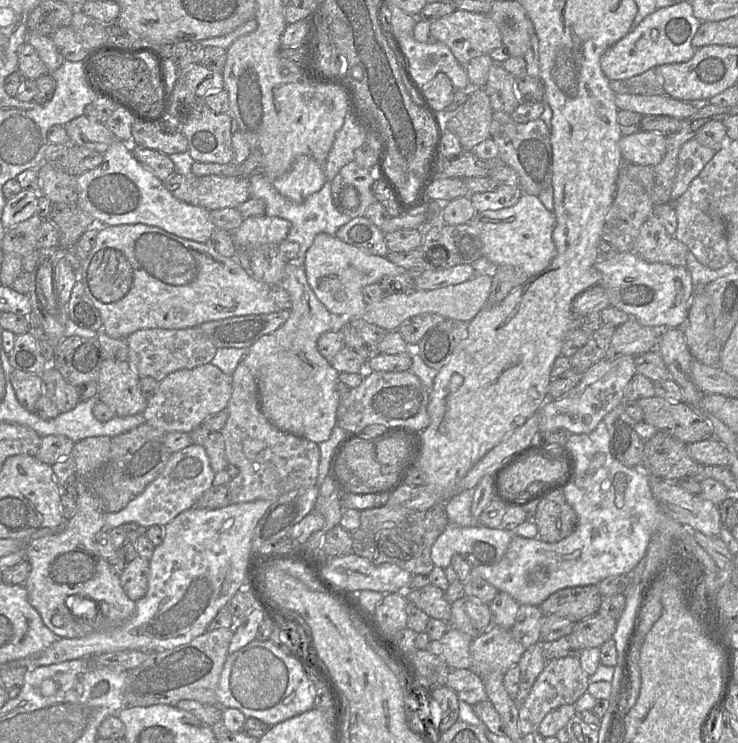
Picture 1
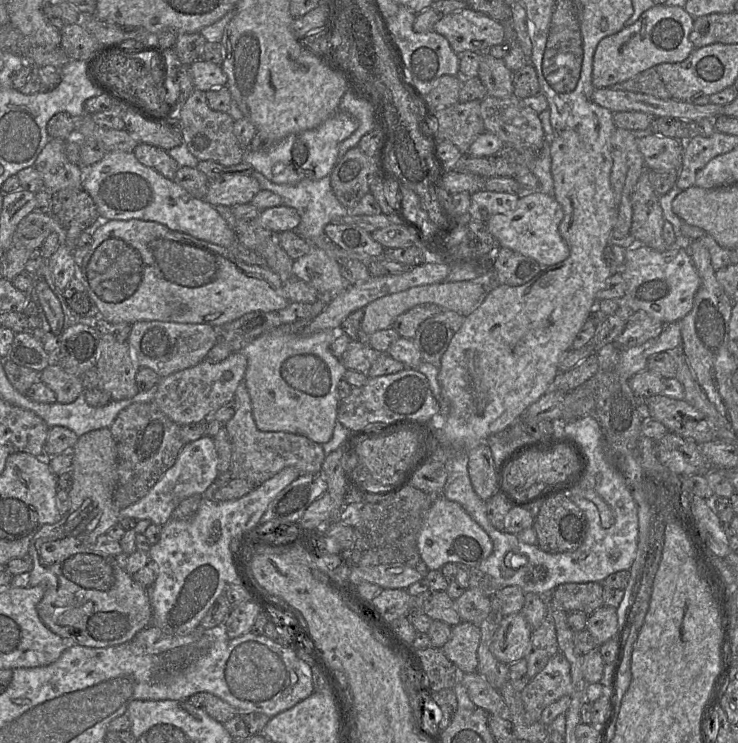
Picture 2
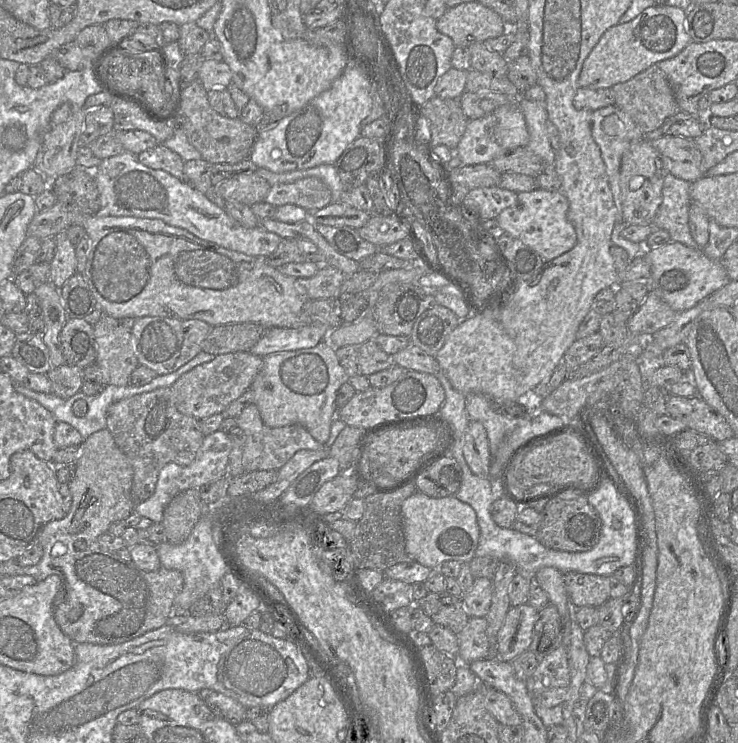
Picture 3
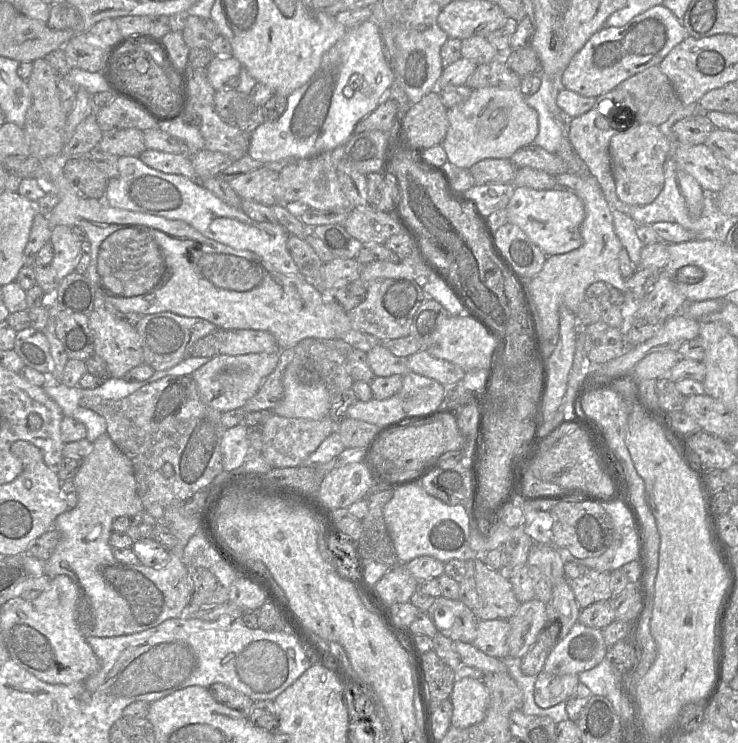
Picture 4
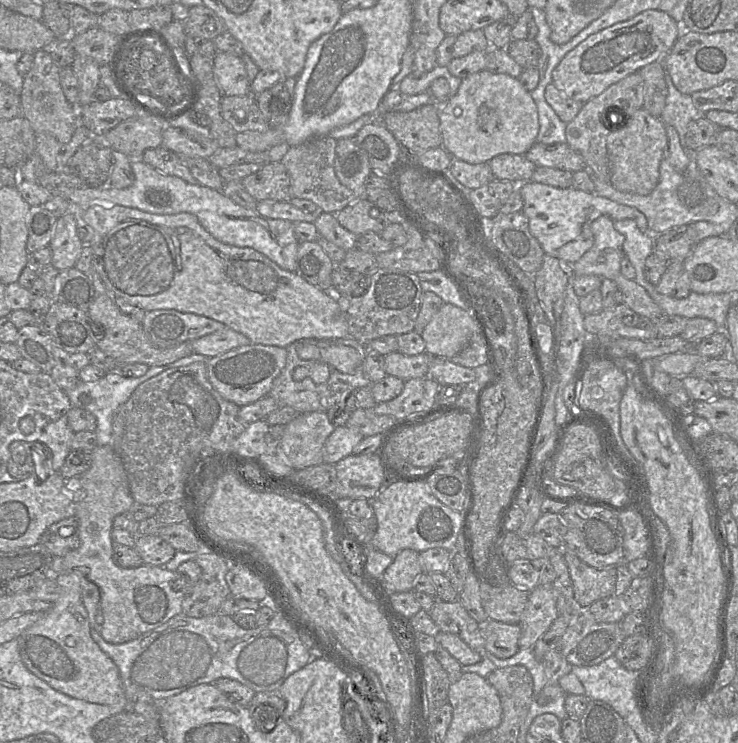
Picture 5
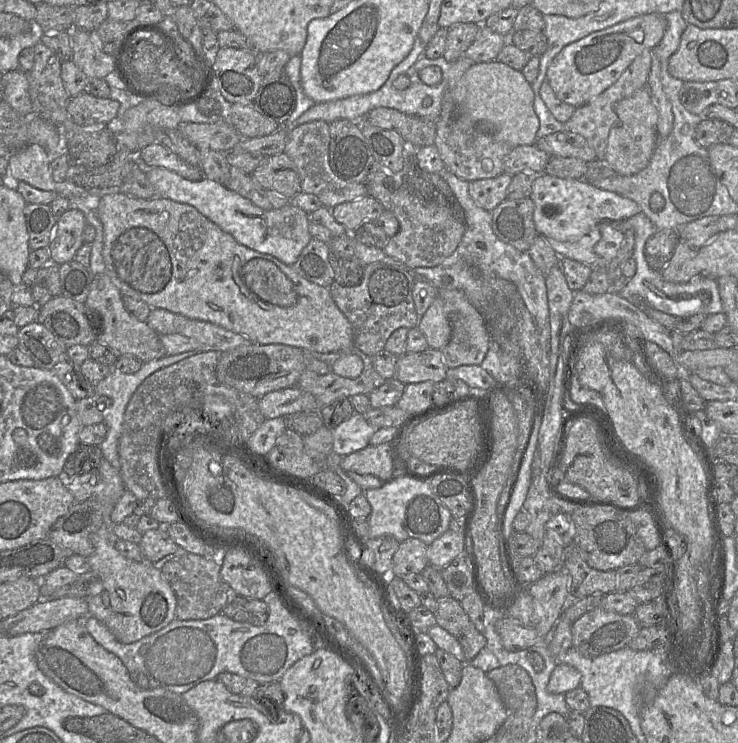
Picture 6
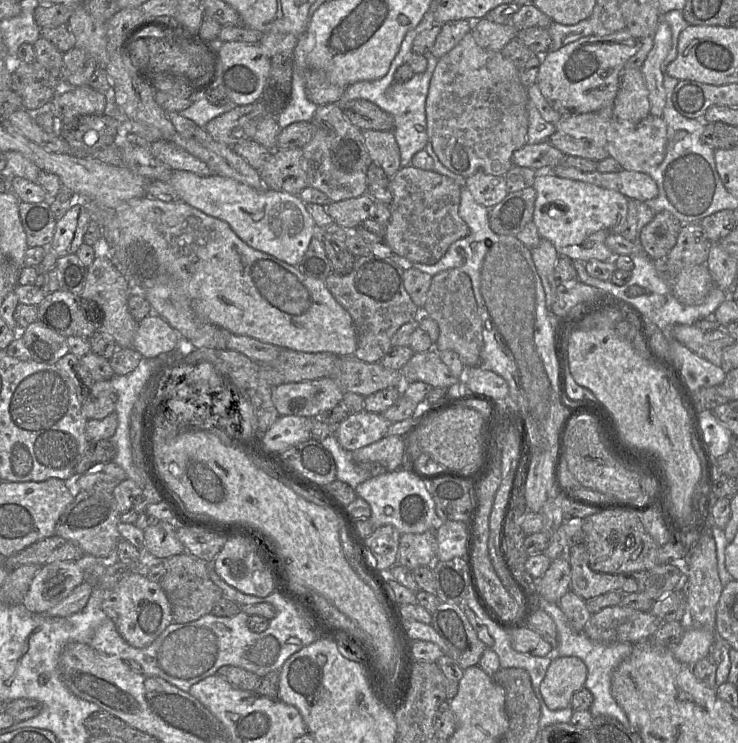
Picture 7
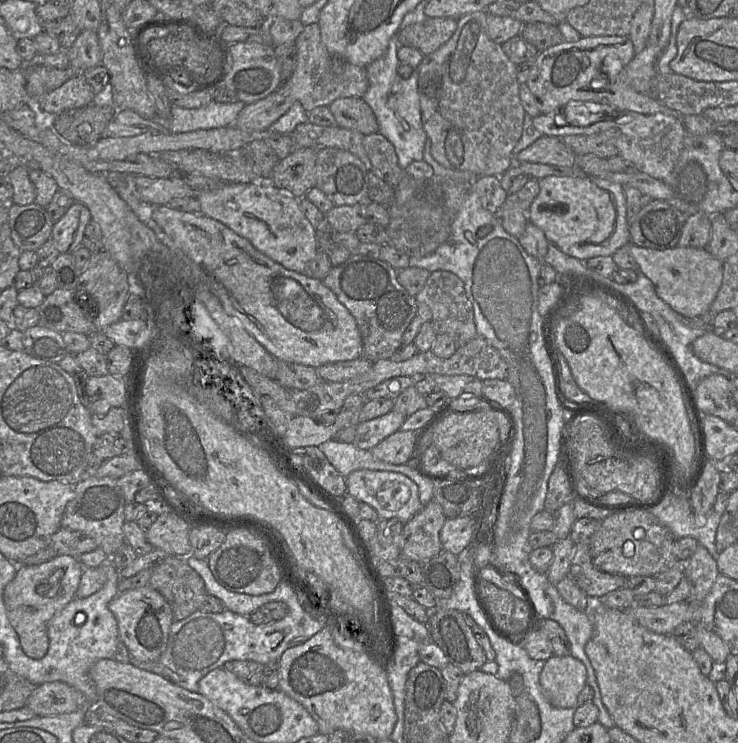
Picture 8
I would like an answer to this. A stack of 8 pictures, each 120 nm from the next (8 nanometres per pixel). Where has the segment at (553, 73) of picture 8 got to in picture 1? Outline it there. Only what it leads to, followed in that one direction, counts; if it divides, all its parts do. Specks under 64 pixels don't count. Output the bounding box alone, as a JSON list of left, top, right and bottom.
[600,1,701,81]

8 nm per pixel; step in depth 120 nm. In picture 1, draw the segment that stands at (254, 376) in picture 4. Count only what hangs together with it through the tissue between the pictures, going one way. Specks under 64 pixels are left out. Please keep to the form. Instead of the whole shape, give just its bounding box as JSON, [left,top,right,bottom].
[143,363,232,433]

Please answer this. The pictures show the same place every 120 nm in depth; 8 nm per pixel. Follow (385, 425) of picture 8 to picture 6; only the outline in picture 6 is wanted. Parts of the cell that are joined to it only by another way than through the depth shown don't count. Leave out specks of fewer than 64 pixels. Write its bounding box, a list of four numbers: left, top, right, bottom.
[332,413,378,456]

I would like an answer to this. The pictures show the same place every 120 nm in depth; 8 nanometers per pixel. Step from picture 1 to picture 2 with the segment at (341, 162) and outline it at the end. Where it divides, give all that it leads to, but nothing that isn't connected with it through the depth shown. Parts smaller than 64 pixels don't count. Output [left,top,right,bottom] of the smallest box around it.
[338,91,375,159]

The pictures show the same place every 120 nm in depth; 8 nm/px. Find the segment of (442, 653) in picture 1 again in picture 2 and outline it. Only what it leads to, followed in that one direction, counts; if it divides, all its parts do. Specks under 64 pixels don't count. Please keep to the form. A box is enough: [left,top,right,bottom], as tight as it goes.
[441,621,480,674]

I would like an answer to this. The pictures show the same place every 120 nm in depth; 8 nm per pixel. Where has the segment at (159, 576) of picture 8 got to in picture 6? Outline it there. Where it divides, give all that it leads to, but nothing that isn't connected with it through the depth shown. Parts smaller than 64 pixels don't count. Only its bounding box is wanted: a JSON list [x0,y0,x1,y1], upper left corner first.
[170,553,231,620]

